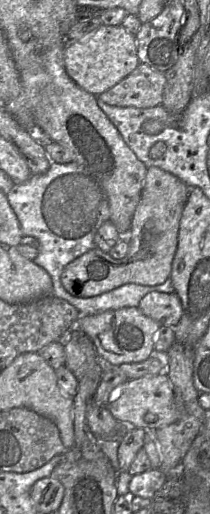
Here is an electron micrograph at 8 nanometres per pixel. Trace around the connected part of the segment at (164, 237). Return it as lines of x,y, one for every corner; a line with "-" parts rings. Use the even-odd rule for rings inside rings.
158,167
148,168
141,198
127,235
127,255
115,259
108,252
93,248
65,267
61,275
65,290
73,296
89,298
129,283
146,286
164,283
170,277
178,246
180,220
189,191
190,188
173,174

